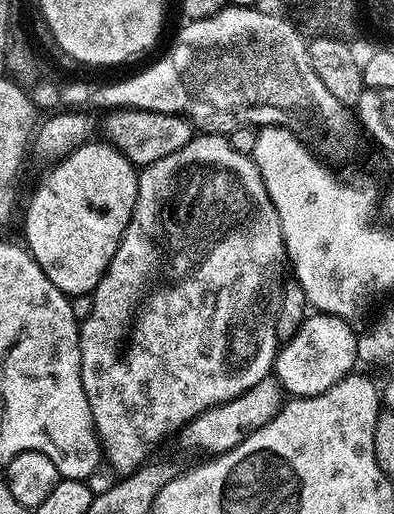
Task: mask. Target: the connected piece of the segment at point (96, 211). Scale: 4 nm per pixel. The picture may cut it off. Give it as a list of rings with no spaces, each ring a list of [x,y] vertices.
[[[87,142],[57,161],[26,208],[26,240],[34,261],[67,296],[93,293],[112,262],[138,197],[139,169],[113,143]]]

